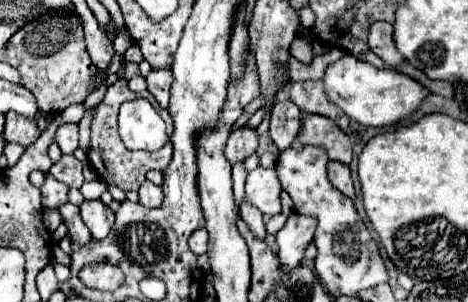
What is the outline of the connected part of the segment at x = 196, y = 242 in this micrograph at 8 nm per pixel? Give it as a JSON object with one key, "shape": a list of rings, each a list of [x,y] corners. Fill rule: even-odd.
{"shape":[[[199,229],[191,235],[189,239],[189,247],[195,255],[203,255],[207,251],[207,231],[205,229]]]}

